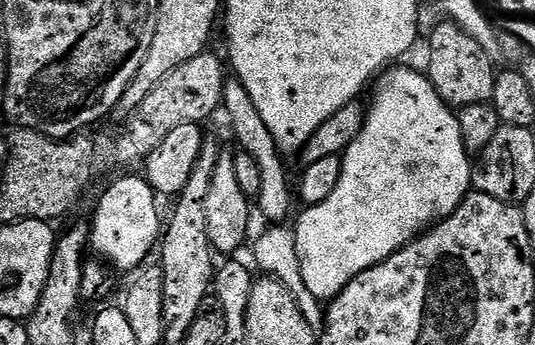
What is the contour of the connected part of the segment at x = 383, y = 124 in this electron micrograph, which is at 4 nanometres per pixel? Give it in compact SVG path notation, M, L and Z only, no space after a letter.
M404 65L389 66L375 80L376 92L372 95L372 104L370 102L367 104L362 129L358 133L358 137L354 137L351 145L342 152L342 162L339 164L340 176L338 177L338 185L334 185L334 193L330 193L330 197L326 197L326 201L305 206L304 212L300 215L300 220L294 223L296 252L298 253L298 261L302 265L302 281L306 281L306 289L310 289L310 293L314 293L314 297L318 300L331 301L335 299L342 293L346 284L354 281L354 277L358 277L362 273L366 273L366 269L386 261L394 252L403 249L417 235L439 223L441 219L450 218L460 207L460 202L470 194L470 188L473 186L474 163L473 160L472 163L468 160L471 159L470 153L462 141L462 129L456 120L457 112L442 101L442 97L434 89L431 81L428 80L427 74L420 72L419 75L418 72L411 71L408 67L400 66Z

